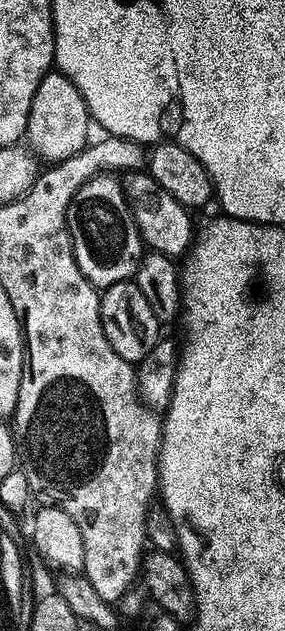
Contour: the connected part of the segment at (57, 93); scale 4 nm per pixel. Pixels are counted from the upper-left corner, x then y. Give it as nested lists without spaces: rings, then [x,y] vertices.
[[[59,71],[45,73],[30,103],[26,141],[31,152],[37,158],[45,157],[48,163],[70,159],[70,155],[82,152],[85,145],[89,144],[88,125],[90,126],[88,108],[78,87],[74,87],[72,80]]]

